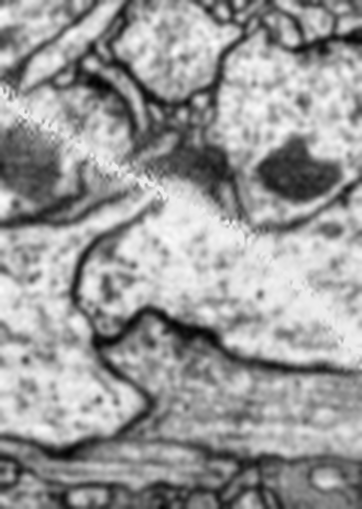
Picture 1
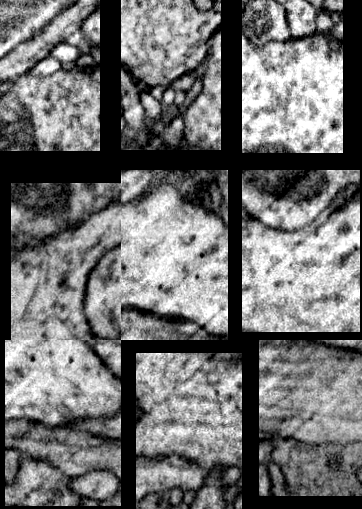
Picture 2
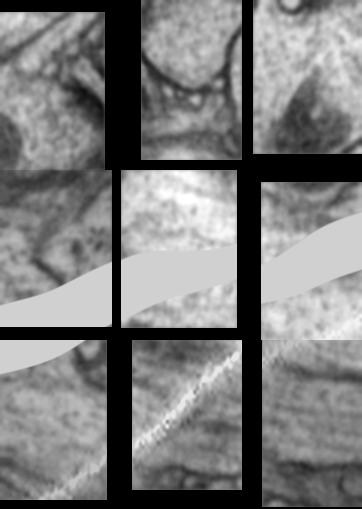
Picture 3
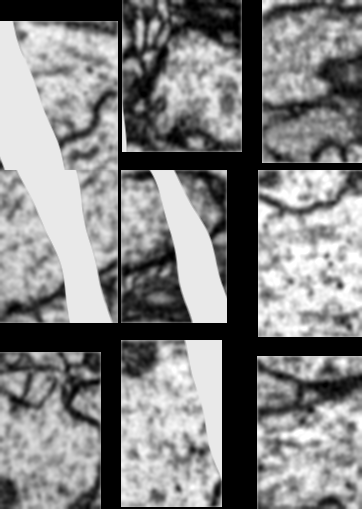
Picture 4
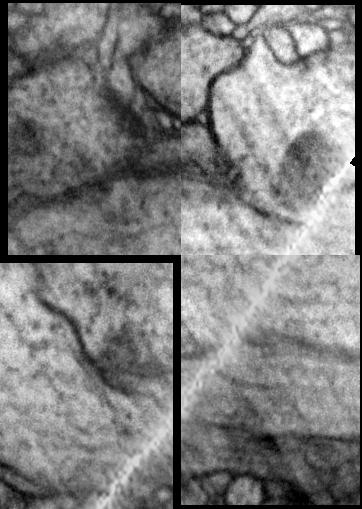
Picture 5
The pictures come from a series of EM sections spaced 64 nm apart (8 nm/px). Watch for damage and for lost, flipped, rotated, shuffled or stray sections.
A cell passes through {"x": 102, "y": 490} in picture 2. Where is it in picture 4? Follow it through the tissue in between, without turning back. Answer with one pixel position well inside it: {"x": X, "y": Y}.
{"x": 56, "y": 317}

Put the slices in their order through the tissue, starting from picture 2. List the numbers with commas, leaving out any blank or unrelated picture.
2, 1, 3, 5, 4

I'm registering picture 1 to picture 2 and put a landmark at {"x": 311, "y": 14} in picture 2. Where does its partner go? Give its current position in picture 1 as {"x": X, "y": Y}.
{"x": 324, "y": 26}

